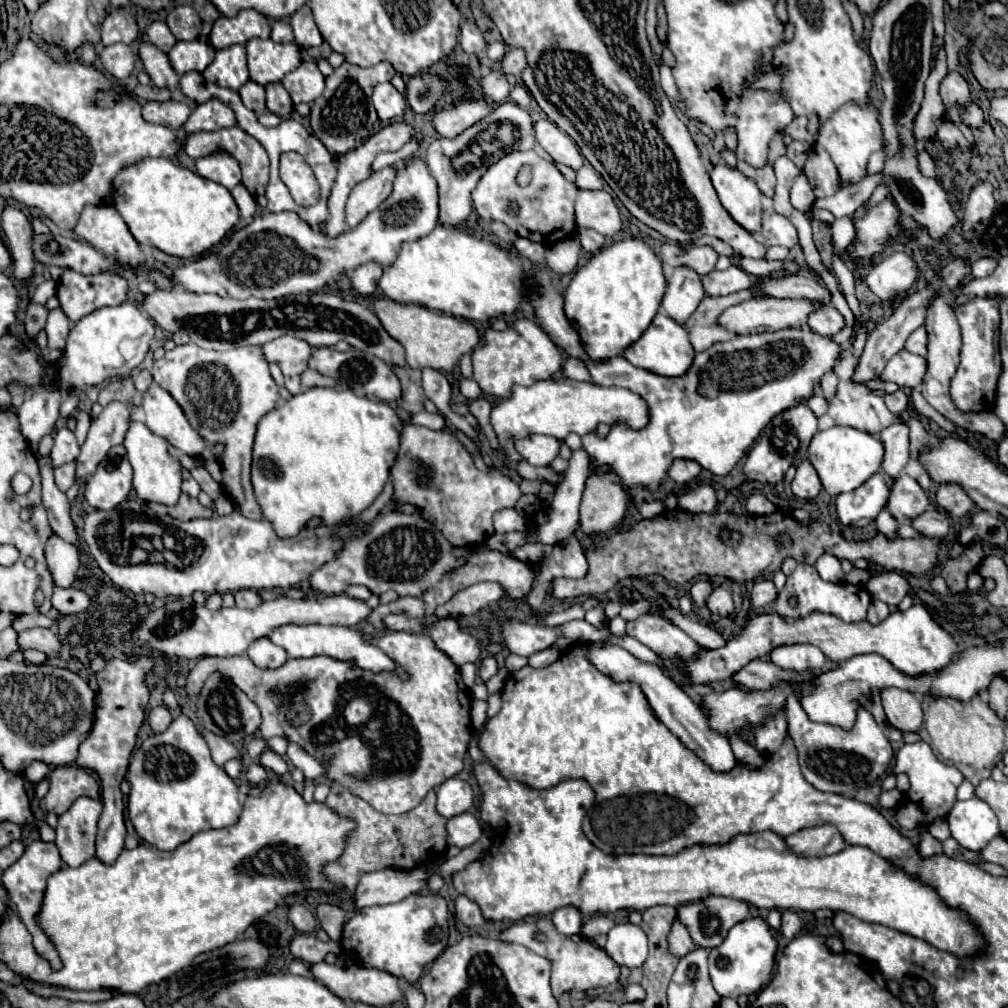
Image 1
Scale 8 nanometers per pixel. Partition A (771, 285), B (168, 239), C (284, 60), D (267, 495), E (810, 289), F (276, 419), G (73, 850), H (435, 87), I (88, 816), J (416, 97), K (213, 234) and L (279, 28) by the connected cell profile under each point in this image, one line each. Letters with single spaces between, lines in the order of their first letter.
A E
B K
C
D F
G I
H J
L

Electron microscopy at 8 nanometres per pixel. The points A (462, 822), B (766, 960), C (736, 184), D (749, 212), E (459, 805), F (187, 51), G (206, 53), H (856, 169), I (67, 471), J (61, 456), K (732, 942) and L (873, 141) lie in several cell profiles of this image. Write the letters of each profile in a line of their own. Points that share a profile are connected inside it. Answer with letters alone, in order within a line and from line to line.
A
B K
C D
E
F G
H L
I
J

